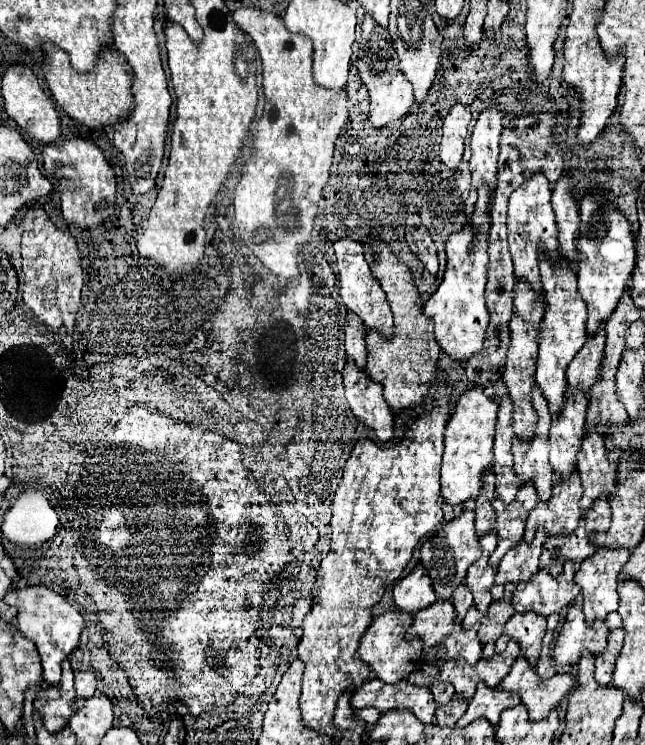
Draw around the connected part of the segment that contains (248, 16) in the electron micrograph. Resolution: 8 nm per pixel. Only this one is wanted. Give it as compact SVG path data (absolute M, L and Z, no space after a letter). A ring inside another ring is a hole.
M238 9L232 17L260 53L266 95L264 115L256 127L256 151L242 167L242 179L234 195L236 219L244 243L262 261L262 269L268 275L294 281L300 275L300 243L306 243L308 231L312 231L316 201L330 177L334 141L348 119L348 93L346 89L330 91L314 83L312 41L288 33L280 17L260 9ZM304 207L312 207L306 219L302 219Z

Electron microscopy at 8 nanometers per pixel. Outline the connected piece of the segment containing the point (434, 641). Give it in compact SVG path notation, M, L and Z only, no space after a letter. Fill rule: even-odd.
M436 601L434 605L418 611L414 615L414 623L408 631L408 637L420 637L422 639L422 653L424 653L424 661L426 663L434 663L434 667L444 667L444 663L462 657L466 659L466 663L474 665L480 661L482 657L482 645L476 637L478 625L470 627L470 629L462 629L460 625L454 623L454 607L450 601Z

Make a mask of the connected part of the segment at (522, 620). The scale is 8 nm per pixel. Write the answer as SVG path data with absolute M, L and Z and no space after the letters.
M516 613L506 623L506 633L518 641L524 659L536 667L542 649L542 637L546 633L546 619L536 613Z

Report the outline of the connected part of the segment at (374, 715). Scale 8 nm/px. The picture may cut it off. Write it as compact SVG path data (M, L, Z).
M367 707L360 710L355 709L354 713L355 712L358 712L358 717L360 717L360 719L364 719L364 721L368 723L368 725L366 725L366 729L372 729L372 727L374 727L374 723L376 723L376 719L378 719L378 715L380 715L380 713L376 711L375 707Z

